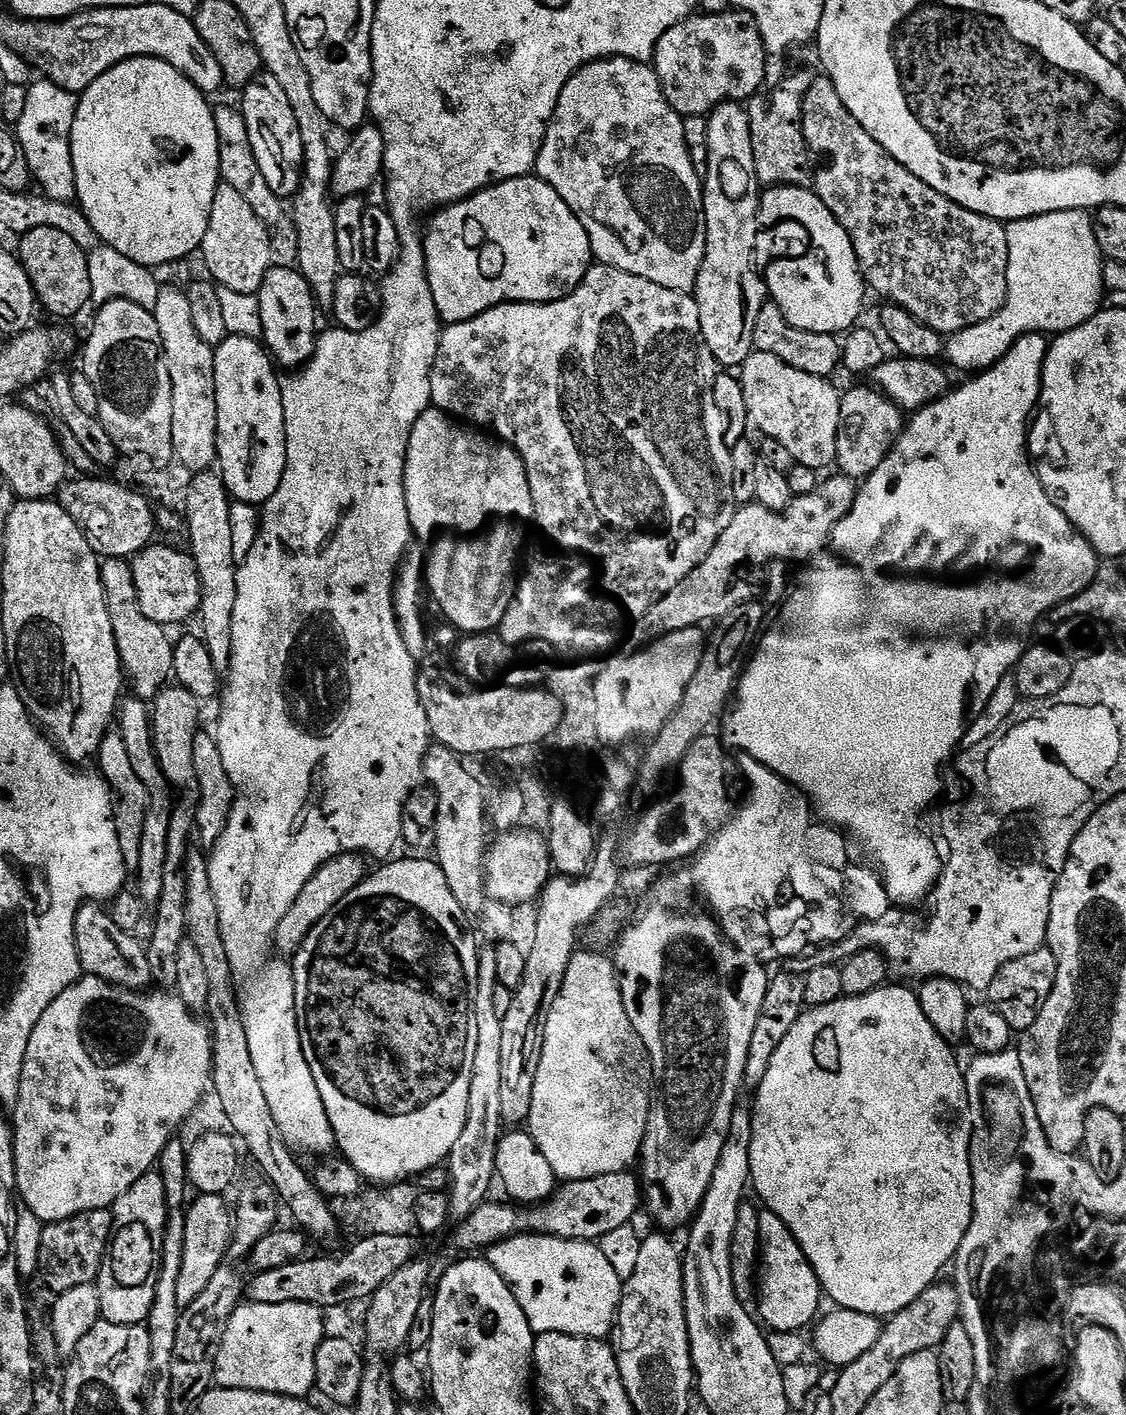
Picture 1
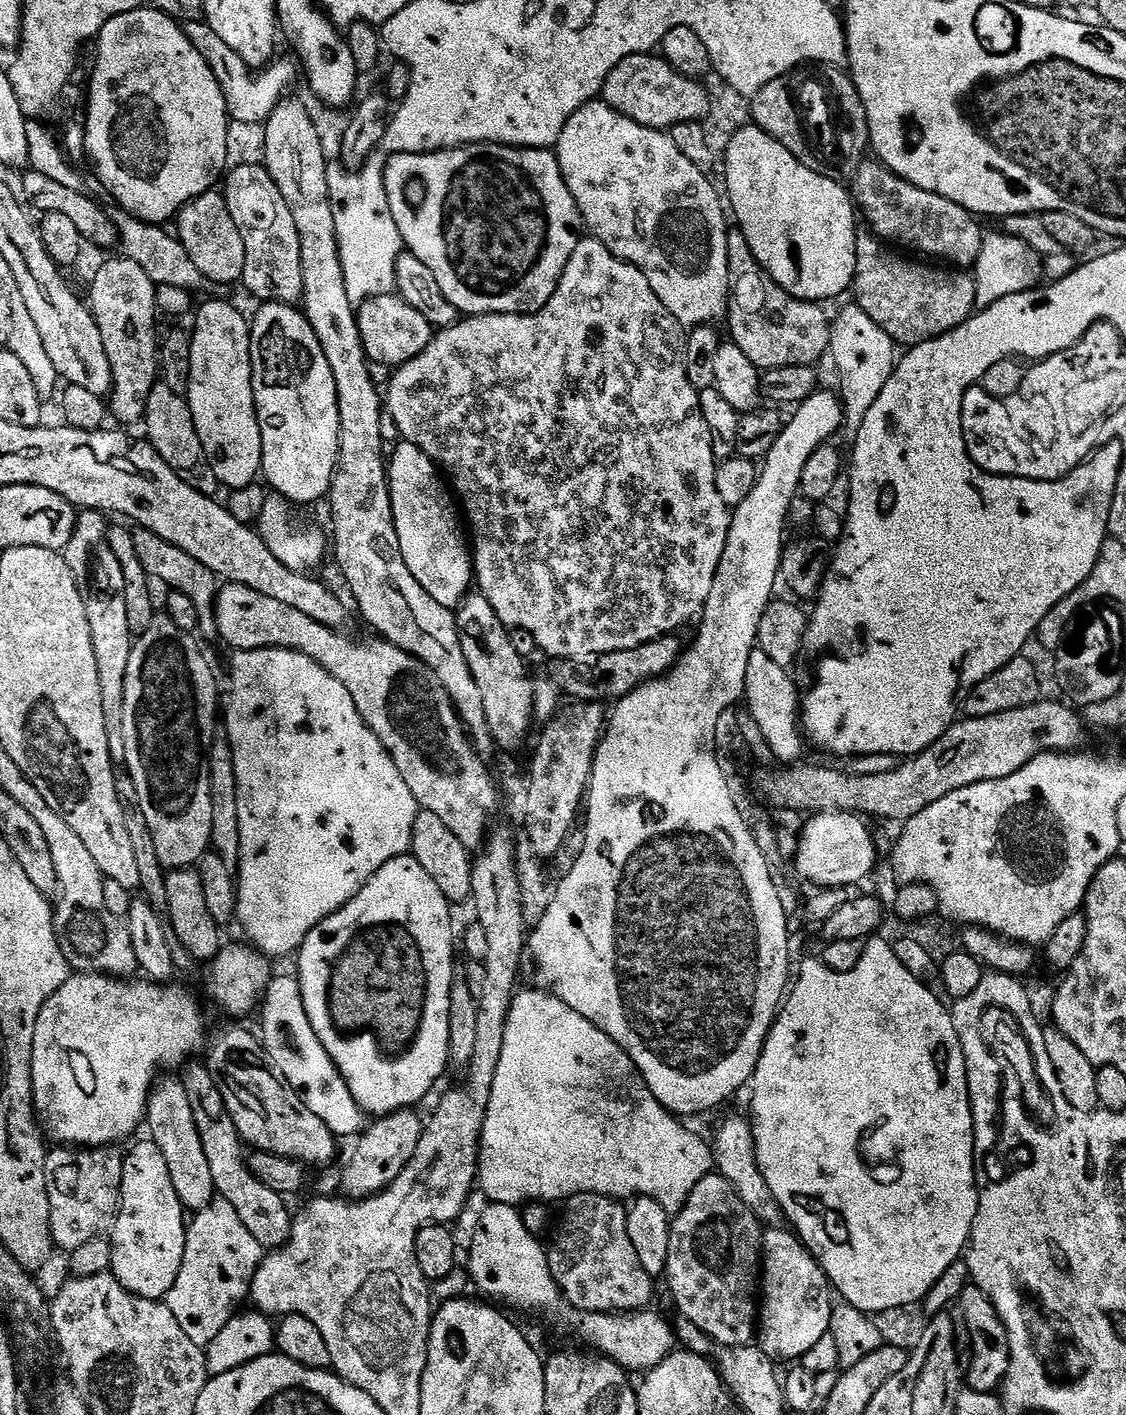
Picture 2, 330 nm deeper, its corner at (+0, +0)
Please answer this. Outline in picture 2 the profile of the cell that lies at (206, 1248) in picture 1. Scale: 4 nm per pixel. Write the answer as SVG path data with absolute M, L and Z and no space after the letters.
M223 1198L213 1200L195 1213L187 1230L182 1270L178 1270L178 1278L167 1294L166 1303L190 1342L207 1349L208 1344L218 1338L222 1326L237 1315L239 1304L249 1299L252 1280L260 1269L266 1249L256 1241L254 1234L250 1234L250 1230L246 1230L246 1222L238 1218L238 1210Z

